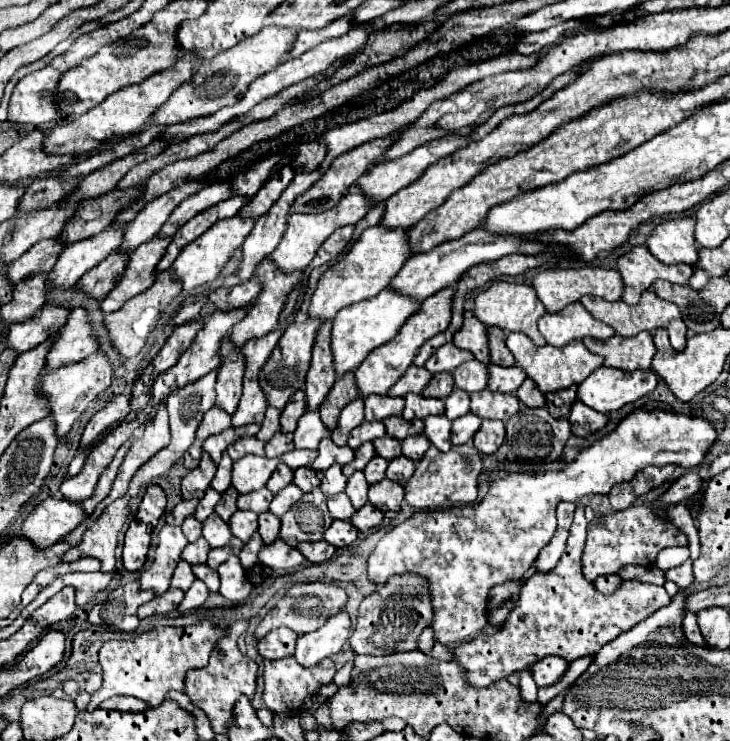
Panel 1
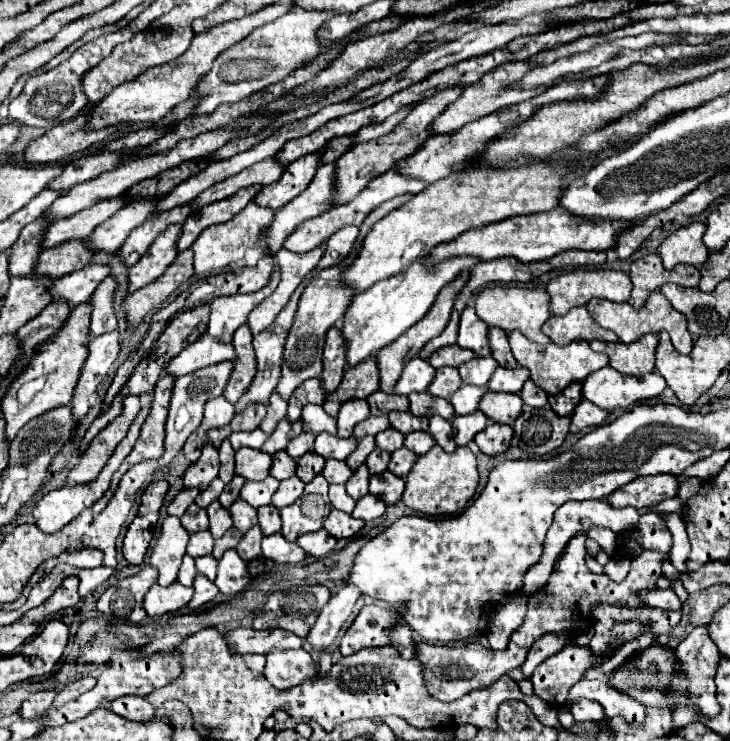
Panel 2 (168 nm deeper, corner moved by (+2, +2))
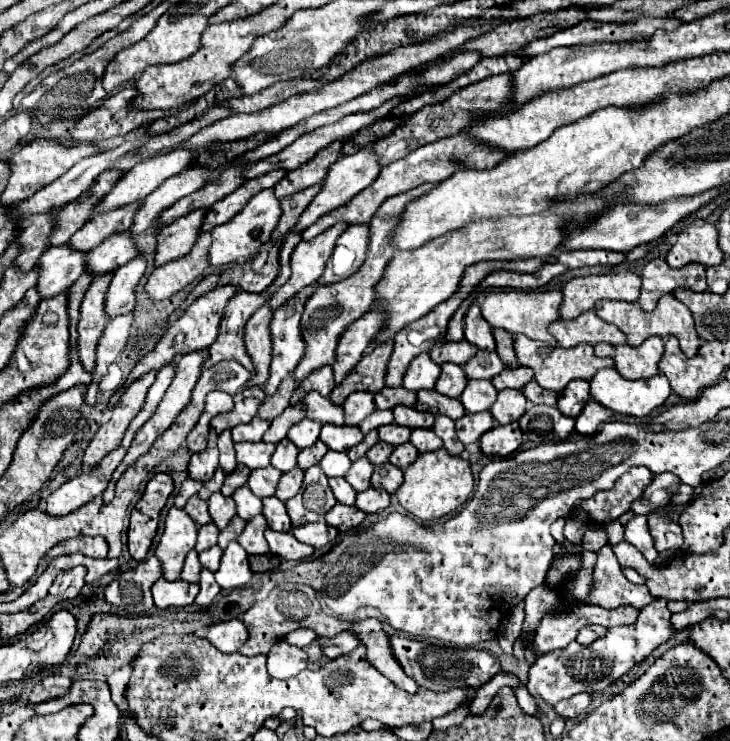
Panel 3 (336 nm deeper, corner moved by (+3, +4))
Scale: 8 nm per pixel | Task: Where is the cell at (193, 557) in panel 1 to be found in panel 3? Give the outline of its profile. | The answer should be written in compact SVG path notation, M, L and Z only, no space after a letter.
M215 524L201 526L199 532L197 532L197 544L195 544L195 550L197 550L197 552L203 552L203 550L215 546L215 544L217 544L217 536L219 536L219 530L215 528Z

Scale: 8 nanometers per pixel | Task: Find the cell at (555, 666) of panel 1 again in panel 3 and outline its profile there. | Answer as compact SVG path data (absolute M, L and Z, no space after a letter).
M653 600L639 612L639 618L629 626L609 628L605 636L597 638L591 646L581 646L579 642L571 642L563 652L549 652L547 656L539 656L529 670L527 690L531 696L543 698L549 706L559 700L567 700L579 692L599 692L605 690L611 682L619 680L629 672L631 666L647 658L659 644L663 644L669 636L673 636L669 624L671 612L667 610L667 600Z

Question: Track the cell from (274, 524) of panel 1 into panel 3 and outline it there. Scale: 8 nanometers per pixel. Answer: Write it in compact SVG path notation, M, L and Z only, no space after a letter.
M265 498L263 500L263 516L271 530L281 530L281 532L291 530L291 520L289 520L289 516L285 512L285 504L281 500Z

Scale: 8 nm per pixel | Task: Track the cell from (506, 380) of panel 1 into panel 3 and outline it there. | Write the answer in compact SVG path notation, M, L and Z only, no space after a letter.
M517 366L517 368L505 368L499 376L495 376L491 382L497 390L505 388L515 388L521 390L529 380L533 380L533 372L527 366Z

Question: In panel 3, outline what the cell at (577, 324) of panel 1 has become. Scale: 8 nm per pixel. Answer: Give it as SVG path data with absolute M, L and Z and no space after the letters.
M593 310L583 312L581 316L573 320L555 320L549 326L549 334L557 340L559 346L563 348L573 348L577 344L599 344L599 342L609 342L613 346L623 344L625 336L617 326L611 326L603 322Z

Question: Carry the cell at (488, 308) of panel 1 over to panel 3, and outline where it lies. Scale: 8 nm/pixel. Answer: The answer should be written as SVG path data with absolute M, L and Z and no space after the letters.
M501 290L501 292L487 292L485 302L481 304L481 314L493 328L503 328L511 334L525 334L531 340L543 340L549 342L551 346L557 346L553 336L547 332L547 326L559 318L559 304L561 304L561 292Z

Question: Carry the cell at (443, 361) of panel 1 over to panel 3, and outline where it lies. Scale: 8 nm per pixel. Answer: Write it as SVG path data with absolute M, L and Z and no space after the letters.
M461 340L461 342L437 342L429 352L431 360L433 358L459 358L459 362L455 362L459 366L465 364L475 354L477 354L475 344L469 344L467 340Z

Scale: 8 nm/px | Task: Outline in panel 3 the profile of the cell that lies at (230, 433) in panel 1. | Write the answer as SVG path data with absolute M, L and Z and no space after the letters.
M249 388L249 390L237 392L233 398L235 398L235 408L211 420L211 426L217 430L217 434L221 434L223 430L231 430L239 424L251 422L257 416L257 408L261 406L265 392L261 388Z

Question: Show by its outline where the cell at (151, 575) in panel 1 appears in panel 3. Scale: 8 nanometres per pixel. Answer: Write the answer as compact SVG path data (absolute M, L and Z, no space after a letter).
M171 508L165 518L165 528L155 548L155 556L161 562L163 578L173 582L179 580L183 560L187 552L195 546L197 540L197 526L181 508Z

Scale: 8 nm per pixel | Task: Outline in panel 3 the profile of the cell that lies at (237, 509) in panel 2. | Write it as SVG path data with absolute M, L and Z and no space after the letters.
M241 486L239 490L235 490L233 494L233 500L237 504L237 514L243 518L243 520L251 520L253 516L261 514L261 498L257 498L247 486Z

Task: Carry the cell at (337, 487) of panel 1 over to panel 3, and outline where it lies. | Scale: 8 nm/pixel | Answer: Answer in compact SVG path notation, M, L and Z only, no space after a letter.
M327 452L323 456L323 460L319 462L319 466L323 468L327 478L335 478L335 476L345 476L347 470L351 468L351 460L347 456L347 452Z

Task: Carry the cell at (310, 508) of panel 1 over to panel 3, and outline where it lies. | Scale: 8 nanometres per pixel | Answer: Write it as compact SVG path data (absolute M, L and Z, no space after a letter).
M311 466L305 472L305 480L303 480L299 494L287 500L285 506L287 506L287 514L293 526L301 526L307 522L323 520L325 512L335 502L337 500L327 484L327 478L323 476L323 470L319 466Z

